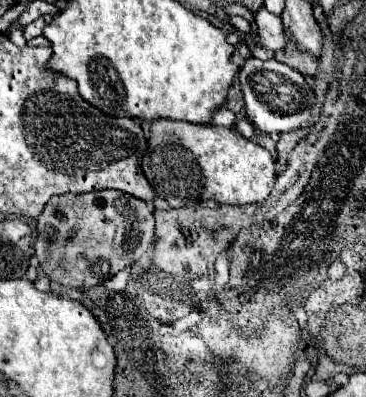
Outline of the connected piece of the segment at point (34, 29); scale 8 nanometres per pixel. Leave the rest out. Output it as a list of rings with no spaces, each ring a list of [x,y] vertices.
[[[39,17],[39,19],[33,21],[33,23],[29,23],[29,25],[25,27],[25,39],[31,41],[31,39],[39,37],[39,35],[43,33],[43,27],[45,27],[45,19],[43,19],[43,17]]]

